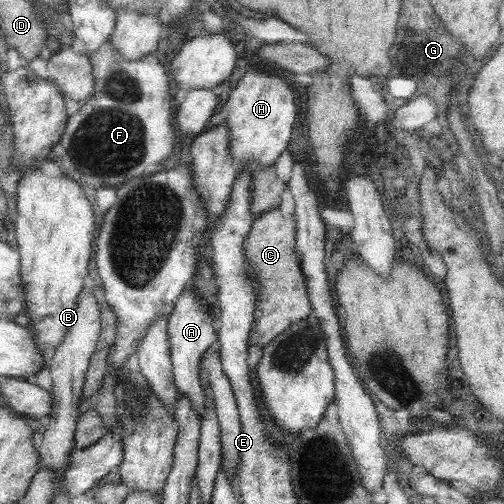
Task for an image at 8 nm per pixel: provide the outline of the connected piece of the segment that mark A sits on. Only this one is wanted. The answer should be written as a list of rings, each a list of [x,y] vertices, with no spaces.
[[[191,280],[185,284],[185,289],[177,297],[171,313],[166,318],[172,379],[174,380],[175,388],[180,394],[186,396],[186,399],[191,404],[191,409],[195,411],[197,417],[200,417],[201,413],[203,413],[206,403],[204,397],[206,394],[198,377],[198,366],[200,366],[202,354],[205,353],[207,348],[216,343],[217,338],[216,330],[214,329],[214,317],[211,316],[212,313],[207,311],[203,301],[195,295],[195,287],[193,287],[193,280]]]

